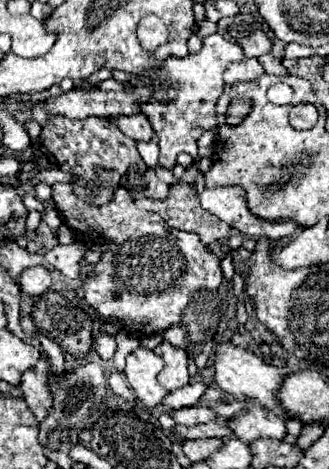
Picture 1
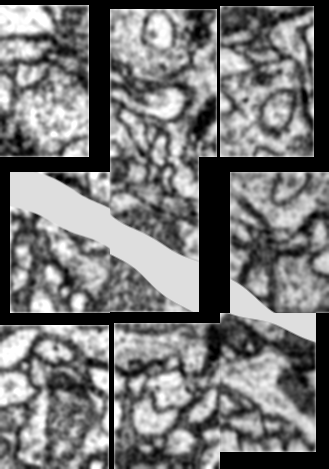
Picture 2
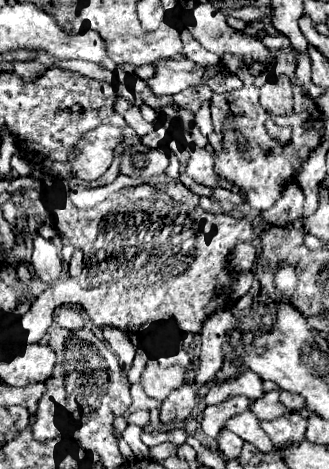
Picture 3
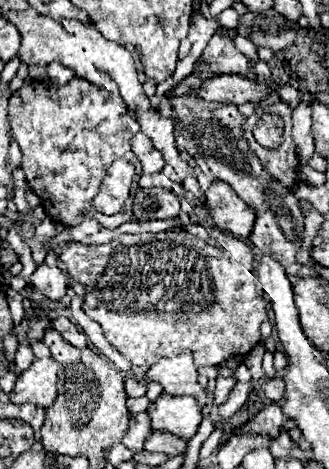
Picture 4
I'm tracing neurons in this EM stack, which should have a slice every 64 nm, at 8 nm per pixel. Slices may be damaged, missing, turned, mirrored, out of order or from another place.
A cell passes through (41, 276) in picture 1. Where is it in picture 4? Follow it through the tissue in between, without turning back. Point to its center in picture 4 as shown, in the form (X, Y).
(50, 281)

